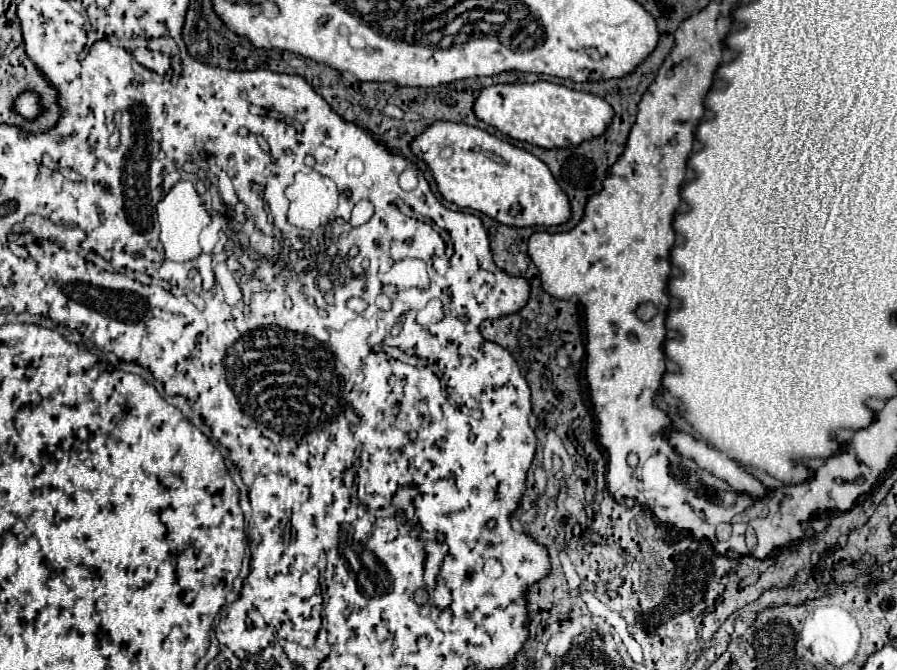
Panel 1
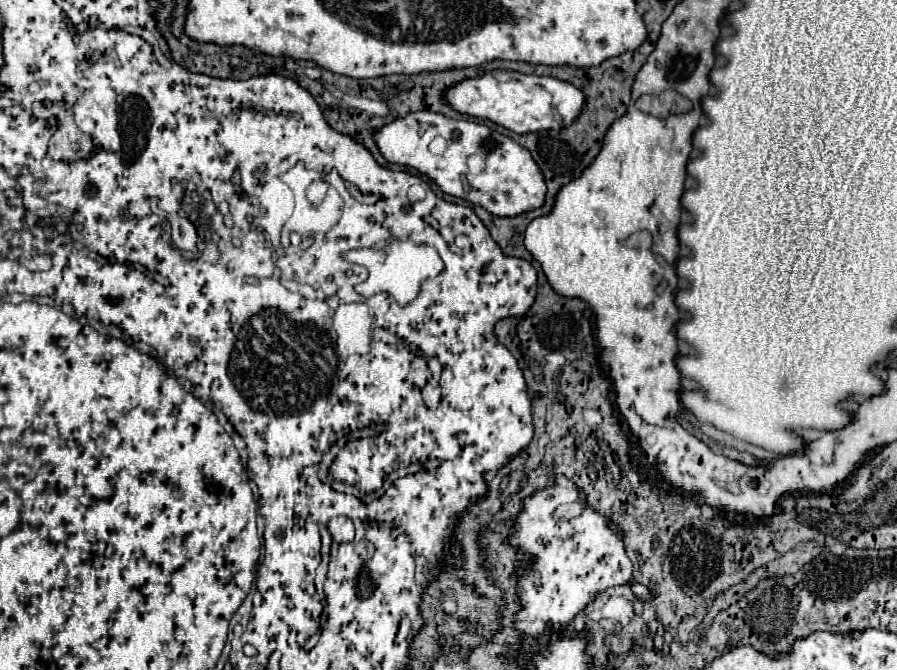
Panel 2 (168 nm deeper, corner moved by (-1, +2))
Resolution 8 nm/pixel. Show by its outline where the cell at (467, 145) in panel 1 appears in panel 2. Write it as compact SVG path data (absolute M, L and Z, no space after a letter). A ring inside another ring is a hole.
M418 111L388 123L374 135L374 139L390 163L408 165L428 175L442 193L460 197L474 205L482 205L492 215L516 217L544 205L546 179L538 163L530 157L530 151L508 135L500 135L486 125L478 125L466 119L456 121L432 111ZM436 139L440 139L440 149L444 151L436 151L434 155L430 149L436 149ZM470 155L480 155L486 161L482 173L472 175L468 171L466 159Z

